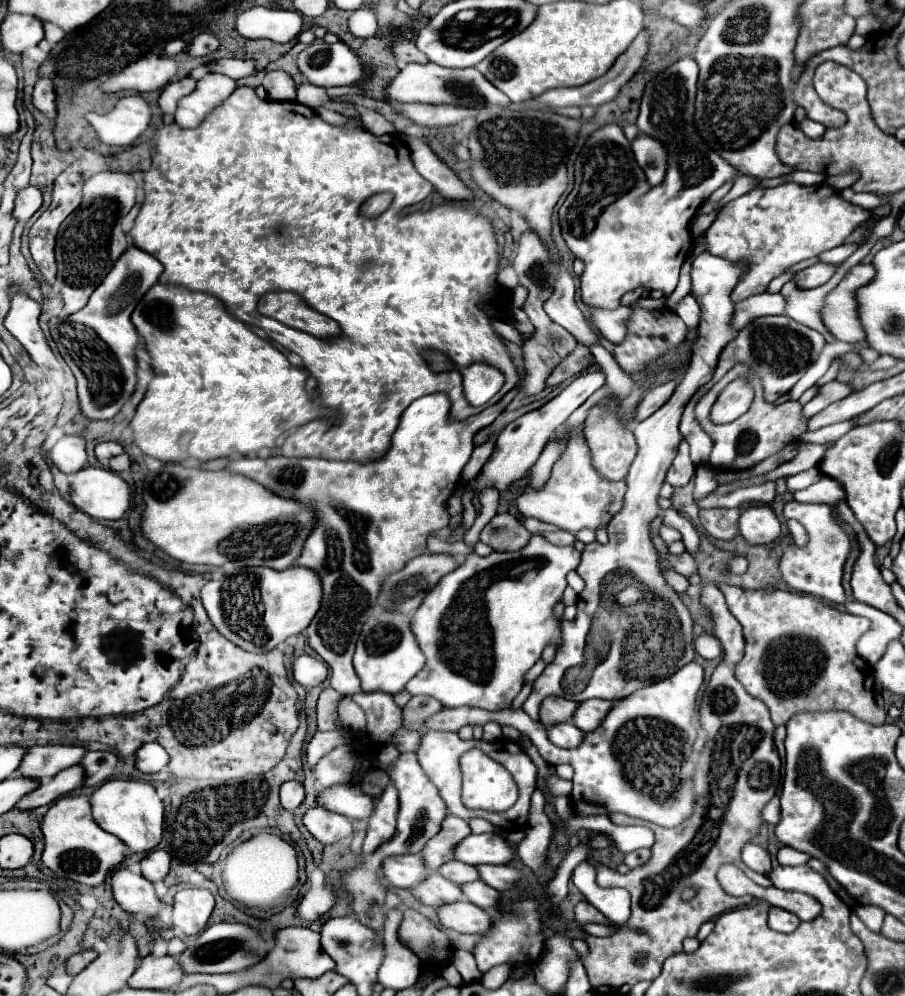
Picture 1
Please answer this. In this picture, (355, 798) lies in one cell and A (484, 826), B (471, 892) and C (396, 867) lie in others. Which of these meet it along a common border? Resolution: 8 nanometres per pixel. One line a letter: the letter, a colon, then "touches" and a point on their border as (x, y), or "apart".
A: apart
B: apart
C: apart

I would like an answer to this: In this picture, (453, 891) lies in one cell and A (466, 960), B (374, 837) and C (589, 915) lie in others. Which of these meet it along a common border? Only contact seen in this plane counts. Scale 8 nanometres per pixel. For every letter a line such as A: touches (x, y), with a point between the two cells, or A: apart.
A: apart
B: apart
C: apart

